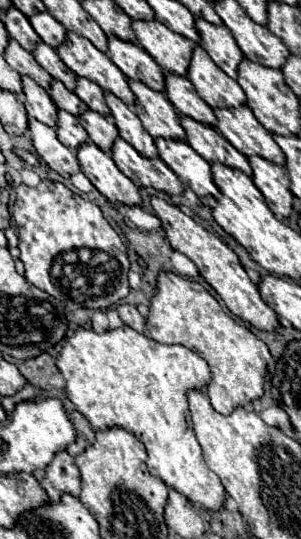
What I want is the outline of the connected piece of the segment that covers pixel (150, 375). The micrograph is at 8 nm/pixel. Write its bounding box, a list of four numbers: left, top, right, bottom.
[57,325,225,511]

